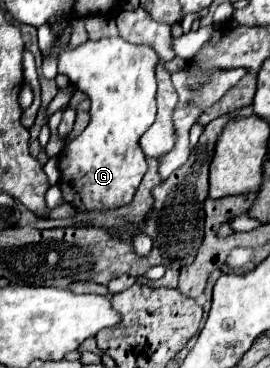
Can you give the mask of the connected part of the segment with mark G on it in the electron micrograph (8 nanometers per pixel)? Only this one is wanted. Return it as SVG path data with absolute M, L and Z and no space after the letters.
M120 35L98 42L84 42L74 50L66 48L58 54L58 72L66 74L70 84L90 100L90 124L58 156L62 174L60 188L64 200L82 212L78 220L82 220L90 210L128 204L148 170L138 140L150 124L154 124L154 70L158 62L160 58L152 46L130 44Z

